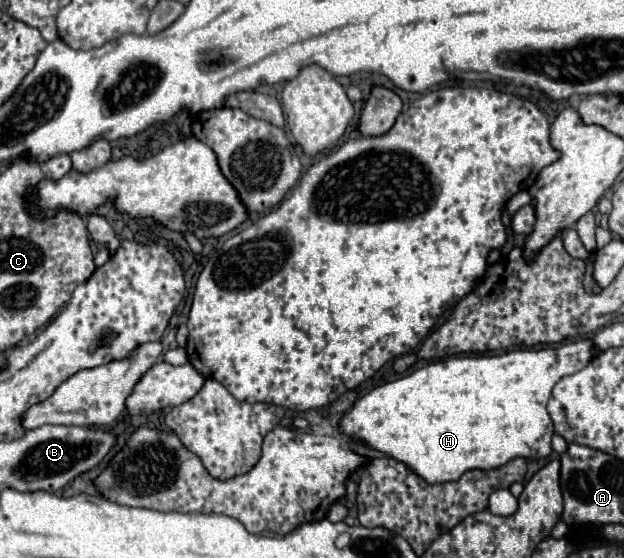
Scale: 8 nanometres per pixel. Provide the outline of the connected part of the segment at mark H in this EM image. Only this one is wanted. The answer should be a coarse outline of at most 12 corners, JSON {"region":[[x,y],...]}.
{"region":[[582,338],[452,356],[356,400],[340,432],[430,484],[552,454]]}

